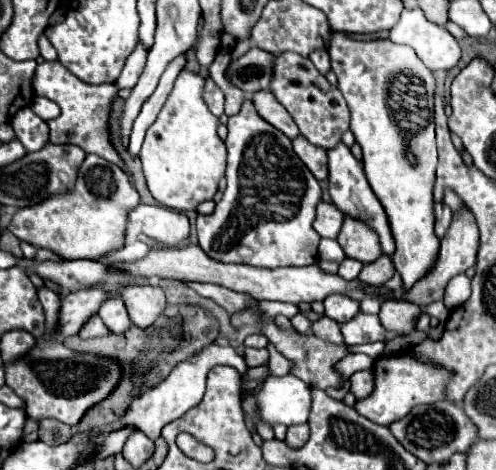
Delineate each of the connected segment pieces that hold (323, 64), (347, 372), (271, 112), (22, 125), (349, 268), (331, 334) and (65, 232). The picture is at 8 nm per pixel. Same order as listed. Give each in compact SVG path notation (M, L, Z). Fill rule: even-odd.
M313 50L313 52L309 54L309 60L315 64L315 68L317 68L321 74L327 74L327 72L331 70L327 50Z
M349 354L347 358L343 358L343 360L337 364L337 368L339 368L339 372L343 374L343 378L347 380L353 372L365 370L365 368L367 368L365 364L373 364L373 358L369 358L367 354Z
M263 90L263 92L255 92L251 96L251 102L257 110L257 114L269 122L271 126L275 126L277 130L281 130L285 136L289 138L295 138L299 134L293 118L287 114L287 110L277 102L277 98L269 92L269 90Z
M31 108L19 110L11 118L13 130L17 140L25 146L27 152L37 152L49 142L49 126L45 120L41 120Z
M345 258L345 260L339 264L339 272L337 272L337 274L339 274L341 278L345 278L345 280L357 280L361 268L363 268L361 262L355 262L355 260L351 260L351 258Z
M321 316L319 320L313 322L311 326L313 334L327 340L327 342L335 342L335 344L341 344L343 342L343 336L341 336L341 330L339 330L339 324L327 316Z
M87 154L77 172L75 186L69 192L55 194L53 198L47 198L35 206L17 210L9 224L9 232L37 248L53 250L65 260L99 260L109 250L117 250L125 244L127 212L137 204L139 194L131 186L129 176L113 162L107 162L95 154Z

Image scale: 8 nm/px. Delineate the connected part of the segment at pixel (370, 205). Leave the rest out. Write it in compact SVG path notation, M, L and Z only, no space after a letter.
M339 142L335 148L327 150L327 158L329 158L329 194L331 194L333 204L343 214L357 218L357 220L363 220L367 226L371 226L371 230L375 230L379 236L383 254L391 256L395 252L395 242L393 242L391 230L387 226L387 214L385 214L381 202L375 198L375 194L371 194L371 186L365 178L363 164L351 154L351 150L343 142Z

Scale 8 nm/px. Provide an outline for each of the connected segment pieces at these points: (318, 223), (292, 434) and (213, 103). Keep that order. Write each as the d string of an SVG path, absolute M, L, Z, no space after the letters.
M319 202L317 218L313 222L313 228L317 230L317 234L321 238L337 238L341 224L343 224L343 214L339 214L339 210L335 210L333 204Z
M299 424L299 426L289 428L285 442L287 442L287 446L289 446L289 448L299 448L299 446L303 446L303 444L307 442L307 438L309 438L307 424Z
M207 78L207 80L205 80L203 100L205 100L207 108L209 108L215 116L221 116L221 114L223 114L223 104L225 104L225 98L223 98L223 92L217 88L217 84L215 84L211 78Z

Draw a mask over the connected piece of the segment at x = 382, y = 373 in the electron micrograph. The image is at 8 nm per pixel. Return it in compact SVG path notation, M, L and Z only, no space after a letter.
M407 352L377 358L373 370L375 370L375 390L369 398L357 402L355 410L375 424L389 426L391 422L403 418L413 406L445 400L445 382L449 378L447 372L435 364L429 366L421 364L415 358L407 356Z

